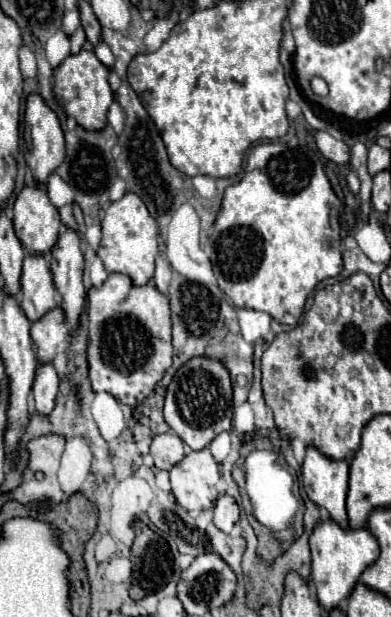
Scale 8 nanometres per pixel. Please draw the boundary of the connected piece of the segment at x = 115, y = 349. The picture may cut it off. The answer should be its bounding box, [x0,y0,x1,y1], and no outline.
[87,273,171,407]

